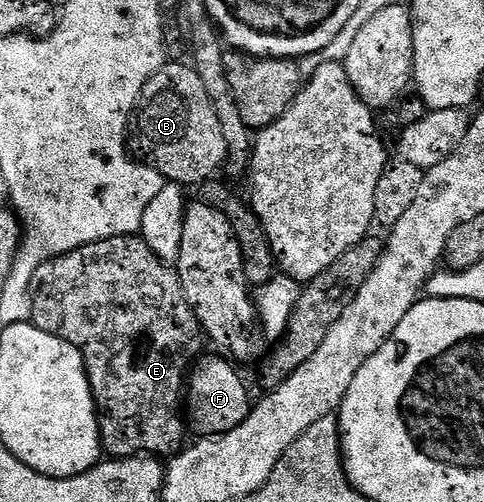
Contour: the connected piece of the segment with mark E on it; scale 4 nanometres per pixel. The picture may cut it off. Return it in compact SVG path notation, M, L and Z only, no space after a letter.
M138 234L109 237L107 240L99 240L96 243L86 244L84 247L75 248L41 265L32 277L30 299L32 301L30 322L40 327L41 330L48 331L50 335L69 341L83 354L91 389L95 394L98 410L103 414L101 432L104 452L117 459L174 456L184 446L183 438L186 437L187 431L189 432L188 424L185 422L185 388L189 382L189 372L196 360L200 358L199 350L202 349L203 343L205 344L205 332L199 326L195 310L189 305L183 282L179 280L178 270L172 264L164 263L159 259L157 253Z

